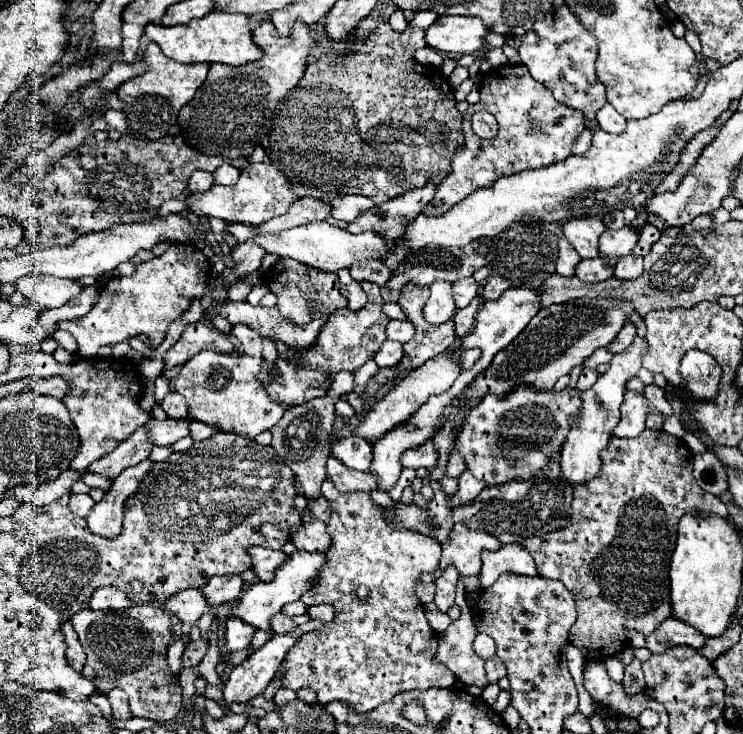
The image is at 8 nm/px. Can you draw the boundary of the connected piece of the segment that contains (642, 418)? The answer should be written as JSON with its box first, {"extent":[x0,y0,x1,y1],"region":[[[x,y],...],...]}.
{"extent":[614,390,650,438],"region":[[[634,390],[624,392],[624,402],[620,408],[620,422],[614,428],[614,436],[620,438],[634,438],[640,432],[646,430],[646,416],[650,414],[648,400],[644,394],[638,394]]]}

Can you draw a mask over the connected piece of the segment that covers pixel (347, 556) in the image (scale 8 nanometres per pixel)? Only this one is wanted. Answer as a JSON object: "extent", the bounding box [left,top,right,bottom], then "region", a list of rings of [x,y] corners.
{"extent":[280,478,456,712],"region":[[[324,478],[322,496],[326,496],[332,506],[332,518],[328,522],[332,544],[326,552],[326,564],[320,570],[316,592],[306,592],[302,600],[308,606],[330,602],[334,606],[334,620],[320,630],[306,632],[298,638],[280,666],[280,688],[290,688],[294,692],[300,688],[312,688],[320,704],[326,706],[340,700],[350,704],[356,712],[370,712],[380,704],[390,702],[400,690],[426,690],[432,686],[450,688],[456,678],[446,666],[438,666],[432,660],[434,650],[438,648],[438,636],[428,626],[422,612],[424,606],[414,592],[422,572],[438,570],[440,542],[412,530],[392,530],[382,516],[382,508],[372,502],[368,492],[338,492],[334,482]]]}

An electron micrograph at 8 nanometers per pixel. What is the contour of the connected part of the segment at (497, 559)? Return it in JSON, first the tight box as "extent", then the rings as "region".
{"extent":[480,544,538,588],"region":[[[504,544],[496,552],[488,552],[488,550],[482,552],[482,572],[480,572],[482,588],[494,584],[502,572],[538,576],[534,558],[520,544]]]}

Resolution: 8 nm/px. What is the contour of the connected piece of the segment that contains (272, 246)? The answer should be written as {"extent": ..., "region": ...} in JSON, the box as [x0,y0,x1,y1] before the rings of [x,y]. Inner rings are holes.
{"extent":[226,222,392,272],"region":[[[230,222],[226,224],[226,232],[236,238],[236,242],[248,242],[254,240],[258,246],[266,250],[266,254],[276,254],[278,258],[294,258],[302,264],[314,266],[322,272],[338,272],[342,268],[350,268],[352,262],[360,262],[362,258],[384,258],[392,250],[384,250],[384,242],[374,232],[362,232],[362,234],[350,234],[348,230],[330,226],[328,222],[310,222],[304,226],[296,226],[290,230],[284,230],[282,234],[260,234],[256,232],[256,226],[242,224],[242,222]]]}

